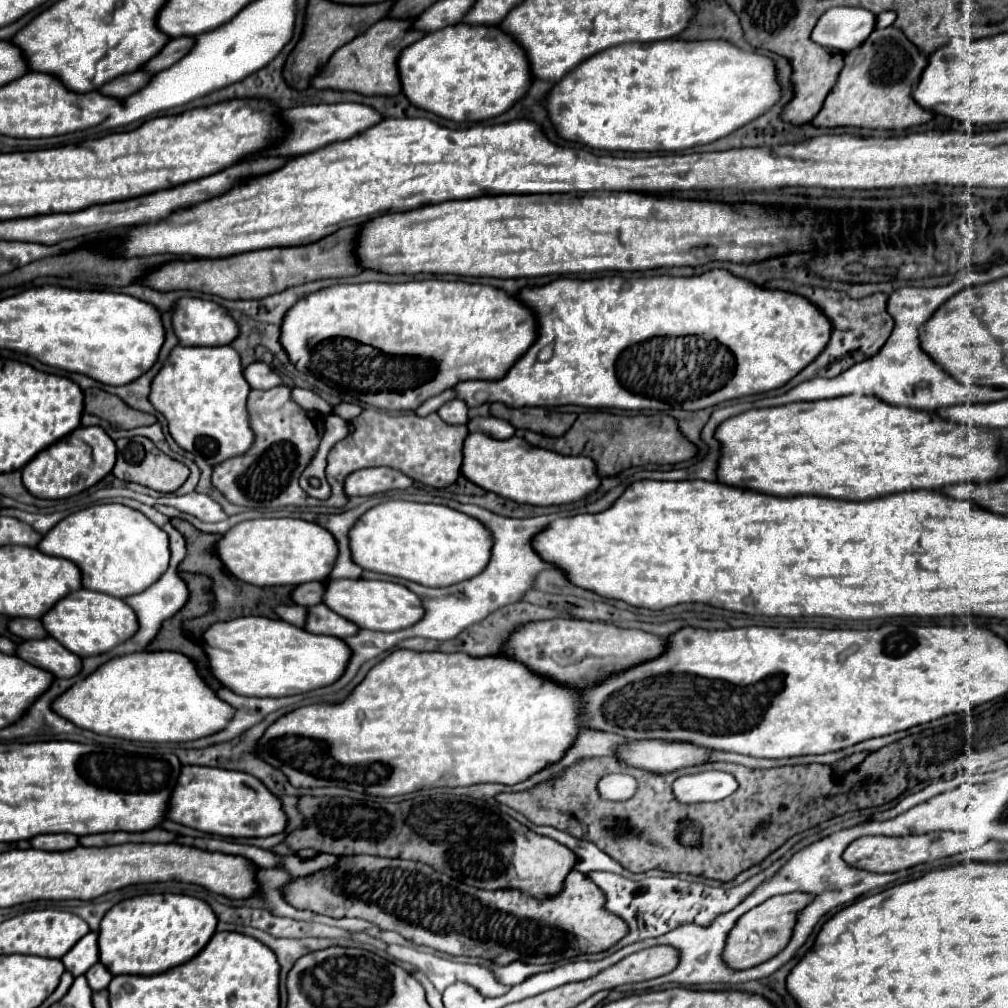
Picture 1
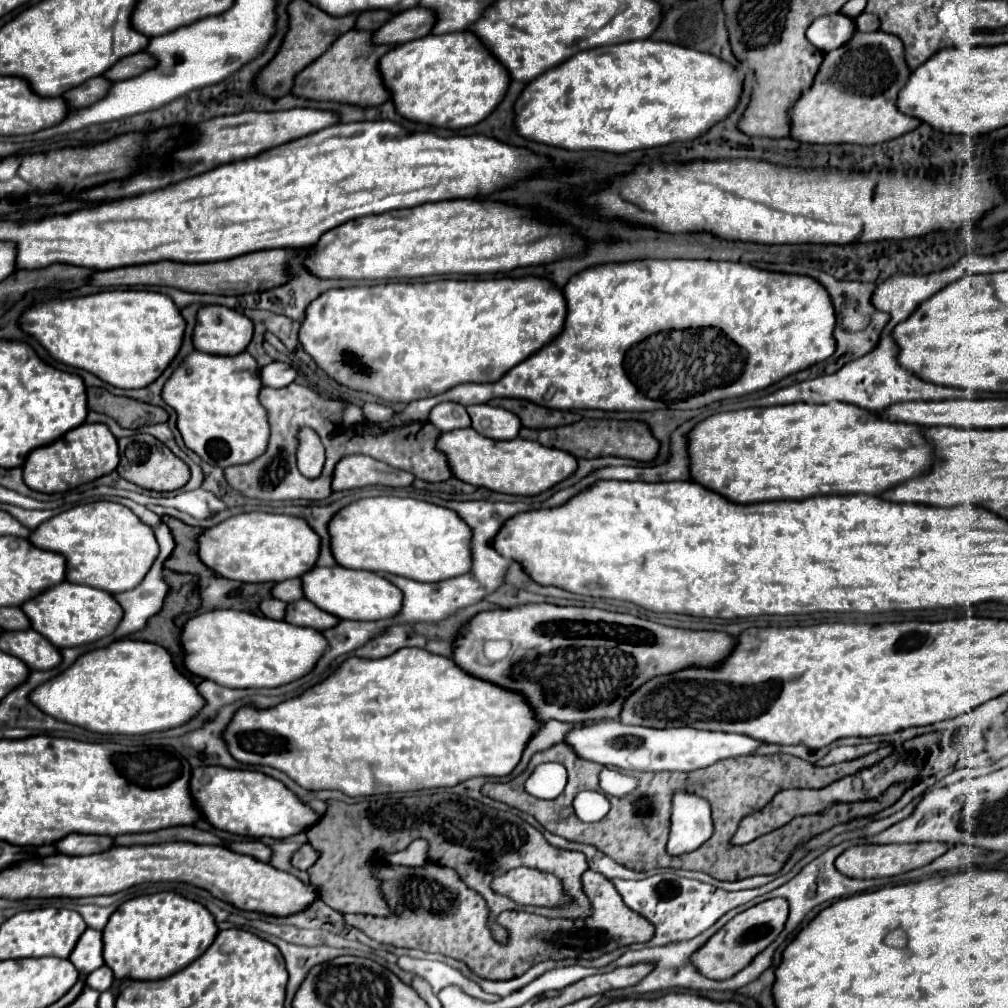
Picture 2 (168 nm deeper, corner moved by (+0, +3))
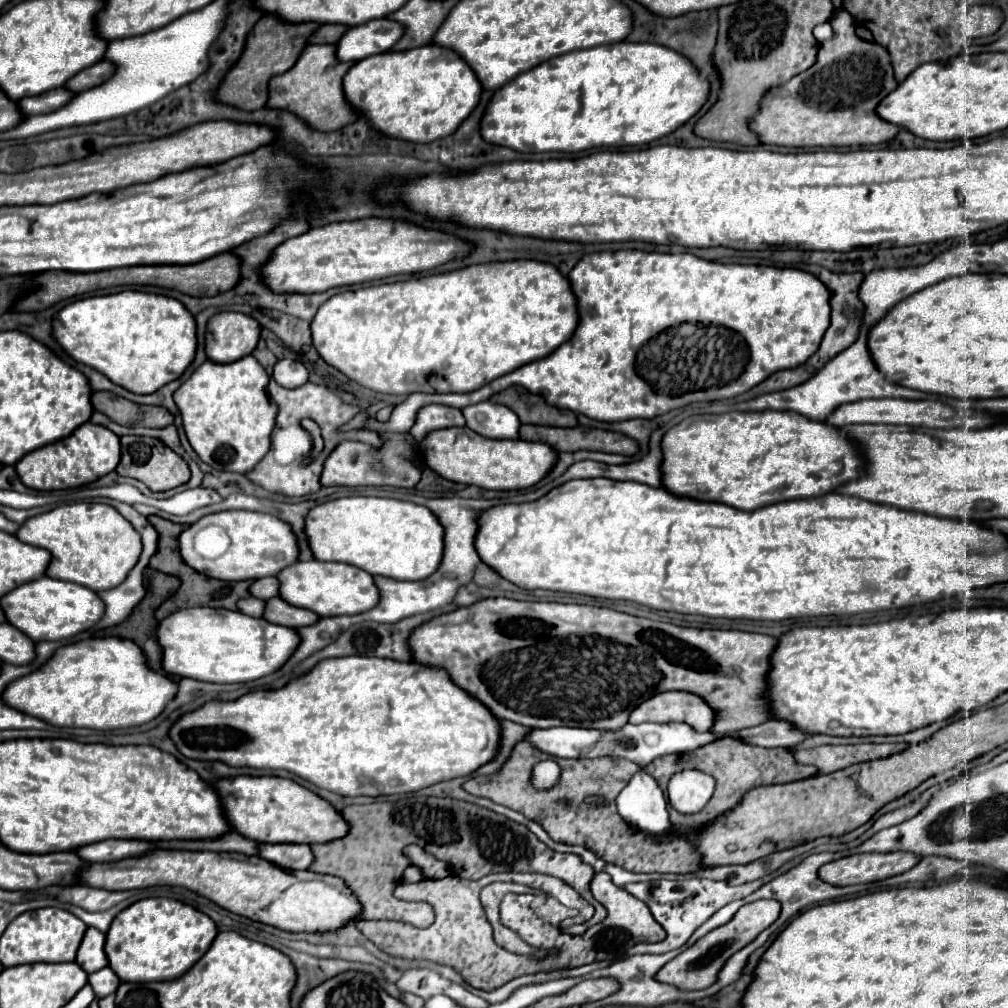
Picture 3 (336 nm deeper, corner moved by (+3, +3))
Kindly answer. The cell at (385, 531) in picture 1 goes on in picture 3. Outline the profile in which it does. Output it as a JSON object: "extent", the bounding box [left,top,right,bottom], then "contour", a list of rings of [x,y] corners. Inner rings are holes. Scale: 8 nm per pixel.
{"extent":[305,496,443,580],"contour":[[[351,496],[313,506],[305,516],[305,534],[315,560],[327,562],[347,562],[371,576],[387,576],[399,580],[421,580],[431,576],[443,556],[443,528],[437,518],[425,506],[413,502],[401,502],[393,498],[373,498],[373,496]]]}

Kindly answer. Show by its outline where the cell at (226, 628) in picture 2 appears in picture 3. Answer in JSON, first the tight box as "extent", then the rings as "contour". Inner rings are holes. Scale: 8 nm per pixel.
{"extent":[157,608,297,684],"contour":[[[187,608],[173,612],[159,624],[157,640],[163,648],[165,672],[217,684],[251,682],[267,676],[281,668],[289,652],[297,648],[297,632],[293,628],[281,628],[263,618],[249,618],[223,608]]]}

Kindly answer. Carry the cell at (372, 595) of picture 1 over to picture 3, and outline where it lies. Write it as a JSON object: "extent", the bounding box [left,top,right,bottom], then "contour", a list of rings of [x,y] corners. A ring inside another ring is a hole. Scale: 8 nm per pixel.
{"extent":[275,562,379,616],"contour":[[[299,562],[289,568],[283,568],[275,578],[279,580],[279,596],[285,602],[297,608],[309,608],[317,616],[361,614],[373,608],[379,600],[379,592],[371,574],[365,574],[361,568],[343,562]]]}

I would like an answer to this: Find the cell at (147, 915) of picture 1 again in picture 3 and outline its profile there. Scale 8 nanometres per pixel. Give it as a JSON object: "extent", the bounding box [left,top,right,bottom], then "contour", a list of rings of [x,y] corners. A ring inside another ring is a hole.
{"extent":[105,898,217,982],"contour":[[[145,898],[125,908],[107,932],[105,952],[109,968],[117,972],[123,982],[155,982],[183,976],[211,946],[217,936],[215,922],[171,898]]]}

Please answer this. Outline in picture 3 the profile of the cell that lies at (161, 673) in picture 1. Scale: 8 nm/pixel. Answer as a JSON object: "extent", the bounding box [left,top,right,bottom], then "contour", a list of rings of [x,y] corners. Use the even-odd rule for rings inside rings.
{"extent":[3,636,177,730],"contour":[[[109,636],[109,638],[79,640],[57,648],[55,654],[39,670],[13,680],[5,688],[3,700],[7,706],[17,708],[29,716],[35,716],[59,728],[79,726],[79,728],[95,728],[95,730],[117,730],[117,728],[141,726],[157,718],[171,702],[173,692],[177,692],[177,684],[171,682],[167,676],[153,672],[145,664],[145,656],[135,642]]]}

